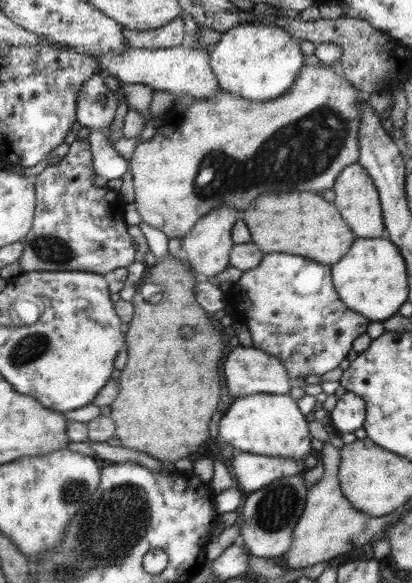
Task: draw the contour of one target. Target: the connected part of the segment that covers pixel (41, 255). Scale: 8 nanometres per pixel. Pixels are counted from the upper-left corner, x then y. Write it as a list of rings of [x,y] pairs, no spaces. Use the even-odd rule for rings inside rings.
[[[84,138],[83,140],[76,139],[72,142],[68,153],[63,156],[58,163],[48,165],[41,173],[32,177],[36,186],[35,221],[33,222],[31,233],[21,242],[24,254],[21,255],[19,260],[19,267],[21,267],[22,273],[33,271],[89,271],[97,272],[101,275],[112,275],[115,269],[130,267],[135,262],[136,248],[134,243],[131,243],[131,237],[129,237],[129,233],[127,233],[127,225],[125,225],[125,221],[123,221],[123,207],[117,207],[117,205],[121,205],[121,199],[117,197],[118,193],[115,193],[114,190],[109,191],[109,189],[97,187],[93,183],[94,175],[95,168],[92,163],[91,143],[89,143],[88,138]]]

